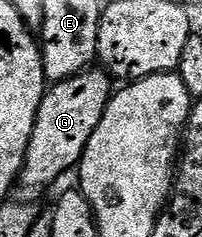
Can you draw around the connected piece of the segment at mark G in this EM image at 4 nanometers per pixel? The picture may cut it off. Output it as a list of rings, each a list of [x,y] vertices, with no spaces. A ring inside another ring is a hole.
[[[90,67],[84,73],[66,81],[58,81],[46,88],[35,115],[35,127],[31,131],[29,146],[25,152],[25,166],[21,169],[20,184],[29,189],[41,189],[57,181],[68,169],[76,170],[85,154],[87,143],[99,127],[109,106],[111,78],[97,67]]]

